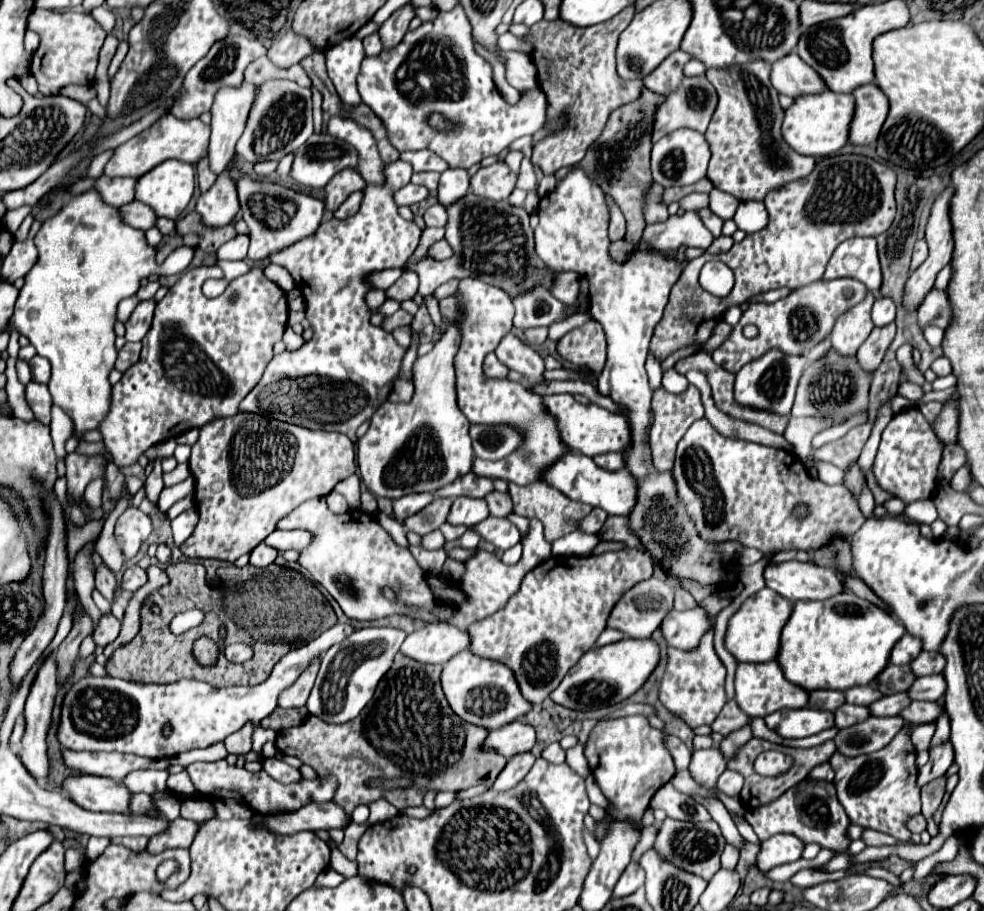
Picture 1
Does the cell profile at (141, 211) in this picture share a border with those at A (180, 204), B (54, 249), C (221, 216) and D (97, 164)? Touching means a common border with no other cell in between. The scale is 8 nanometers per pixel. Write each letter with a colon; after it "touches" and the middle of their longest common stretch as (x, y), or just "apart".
A: touches (149, 206)
B: touches (126, 222)
C: apart
D: apart

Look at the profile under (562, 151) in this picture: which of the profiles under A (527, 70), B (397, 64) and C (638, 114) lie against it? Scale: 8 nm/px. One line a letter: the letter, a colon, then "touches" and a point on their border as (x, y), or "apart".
A: touches (536, 69)
B: touches (546, 101)
C: touches (606, 122)

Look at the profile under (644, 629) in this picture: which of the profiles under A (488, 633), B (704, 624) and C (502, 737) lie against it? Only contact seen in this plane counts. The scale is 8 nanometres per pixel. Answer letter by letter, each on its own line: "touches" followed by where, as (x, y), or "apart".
A: touches (625, 593)
B: touches (665, 617)
C: apart

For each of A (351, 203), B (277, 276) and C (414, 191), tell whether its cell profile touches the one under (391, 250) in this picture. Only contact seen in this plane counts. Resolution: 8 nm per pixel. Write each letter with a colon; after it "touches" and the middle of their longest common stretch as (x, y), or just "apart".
A: touches (352, 214)
B: touches (286, 269)
C: touches (398, 190)

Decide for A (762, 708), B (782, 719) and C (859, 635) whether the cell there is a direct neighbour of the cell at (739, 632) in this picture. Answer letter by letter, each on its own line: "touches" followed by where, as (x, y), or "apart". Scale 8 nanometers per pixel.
A: touches (757, 662)
B: apart
C: touches (783, 629)

